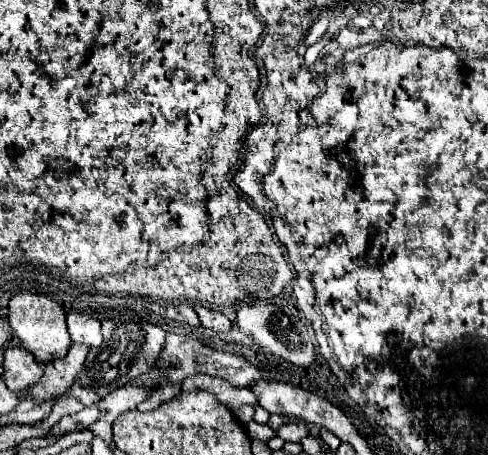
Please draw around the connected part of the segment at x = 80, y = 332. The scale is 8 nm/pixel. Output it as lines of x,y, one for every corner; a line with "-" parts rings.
70,311
66,323
68,323
68,333
70,333
74,343
84,343
88,347
100,347
102,333
100,333
100,321
98,319

